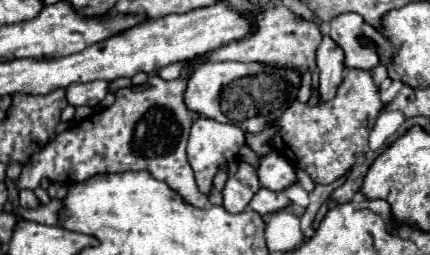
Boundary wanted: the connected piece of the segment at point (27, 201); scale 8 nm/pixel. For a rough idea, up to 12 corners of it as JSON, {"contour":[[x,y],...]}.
{"contour":[[19,190],[23,208],[37,208],[39,200],[33,190]]}

